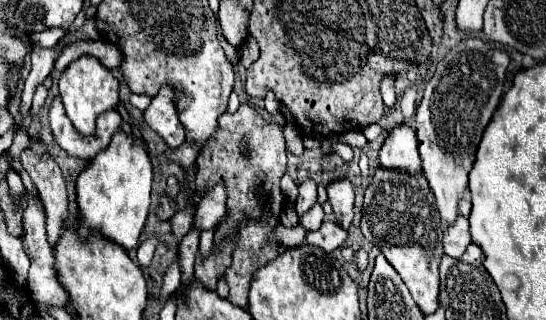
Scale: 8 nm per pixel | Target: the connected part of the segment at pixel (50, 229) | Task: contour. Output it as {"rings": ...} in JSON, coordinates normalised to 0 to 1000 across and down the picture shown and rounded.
{"rings":[[[71,434],[57,441],[57,459],[38,478],[35,503],[42,528],[57,547],[71,597],[71,622],[79,634],[82,684],[86,684],[86,747],[90,766],[101,772],[123,678],[123,597],[119,597],[119,559],[112,547],[112,528],[93,497],[86,459]]]}

